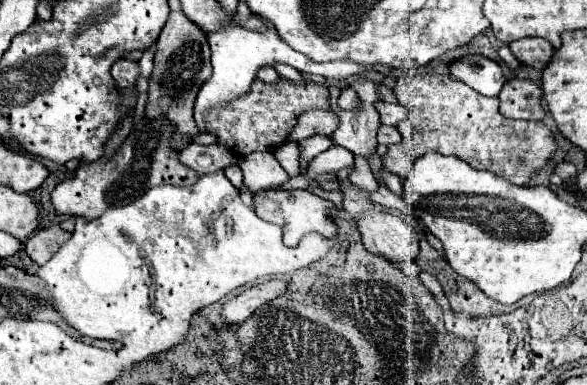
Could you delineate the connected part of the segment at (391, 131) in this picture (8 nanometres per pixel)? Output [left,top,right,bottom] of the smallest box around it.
[377,125,401,145]

